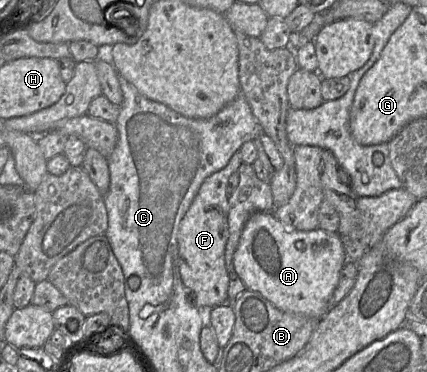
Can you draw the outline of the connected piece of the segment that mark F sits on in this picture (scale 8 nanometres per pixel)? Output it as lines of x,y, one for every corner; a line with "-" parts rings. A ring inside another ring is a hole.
239,150
228,164
207,177
201,184
191,206
180,222
177,236
180,259
180,275
183,284
192,291
193,302
203,310
229,304
229,277
225,266
225,247
228,239
228,194
229,177
242,164

